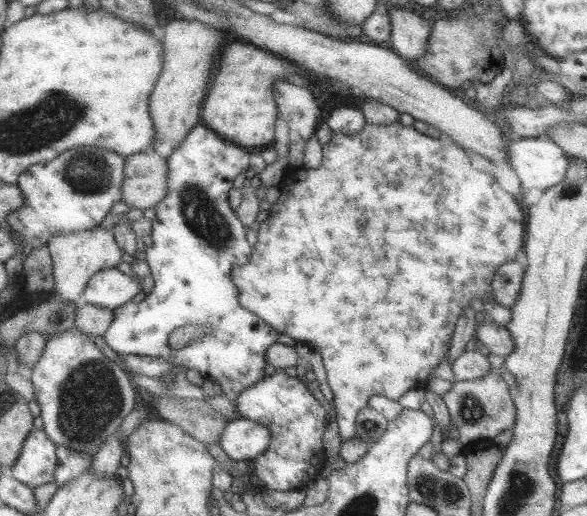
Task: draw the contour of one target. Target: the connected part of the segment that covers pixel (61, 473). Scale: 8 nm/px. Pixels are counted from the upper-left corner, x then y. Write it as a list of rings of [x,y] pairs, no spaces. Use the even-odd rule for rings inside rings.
[[[58,445],[57,457],[59,458],[59,464],[57,465],[55,481],[59,489],[62,489],[69,481],[82,477],[82,474],[89,470],[89,467],[92,466],[94,455]]]

